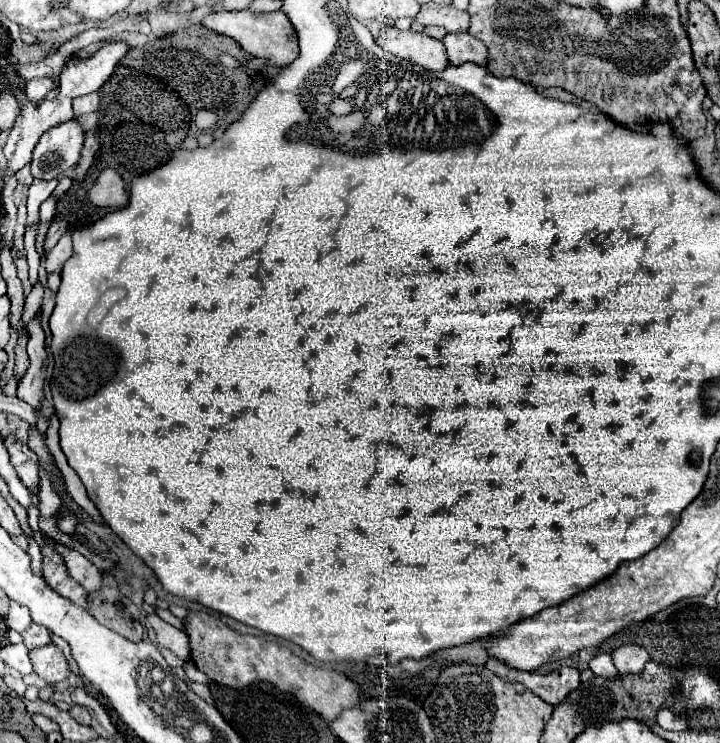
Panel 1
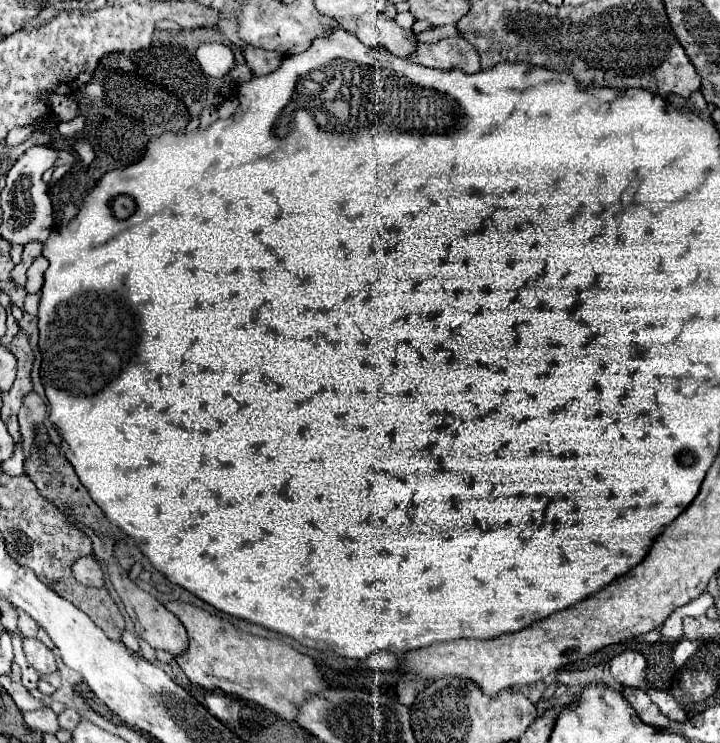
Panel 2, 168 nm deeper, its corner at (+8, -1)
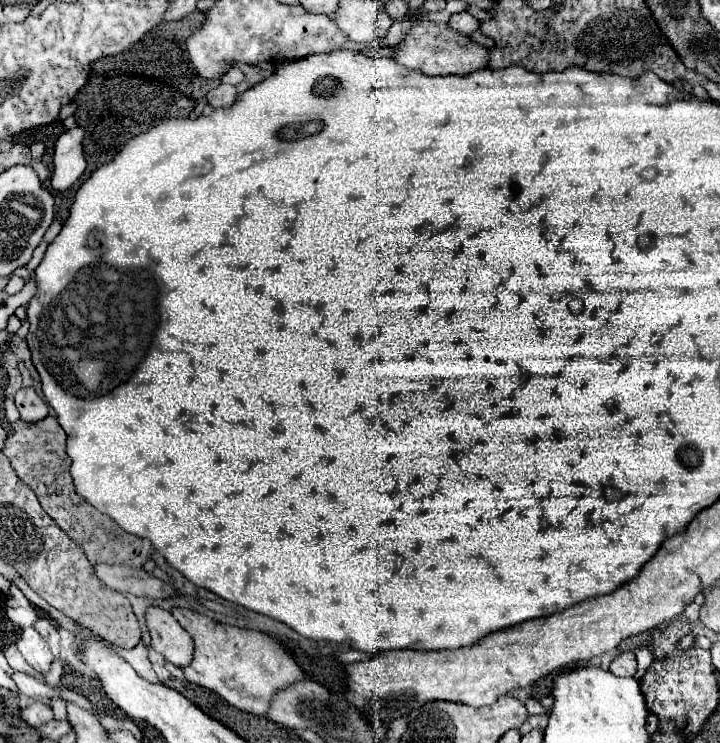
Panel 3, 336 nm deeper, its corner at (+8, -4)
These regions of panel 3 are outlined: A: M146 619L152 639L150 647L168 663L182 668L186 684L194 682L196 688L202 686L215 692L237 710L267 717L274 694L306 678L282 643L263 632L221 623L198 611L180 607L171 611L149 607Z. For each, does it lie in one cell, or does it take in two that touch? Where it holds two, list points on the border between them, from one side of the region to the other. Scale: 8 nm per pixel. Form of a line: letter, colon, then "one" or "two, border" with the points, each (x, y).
A: two, border (171, 611), (173, 618), (192, 640), (192, 659), (181, 667)

